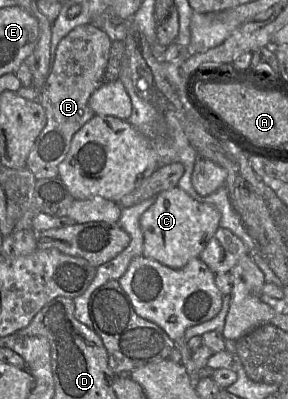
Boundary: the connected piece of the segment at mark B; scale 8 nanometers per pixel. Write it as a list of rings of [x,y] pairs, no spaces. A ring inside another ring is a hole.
[[[92,22],[75,27],[59,42],[50,73],[41,89],[40,103],[45,109],[47,123],[27,158],[27,168],[37,179],[59,176],[59,164],[66,158],[75,133],[95,116],[89,99],[104,83],[111,44],[110,36]]]

